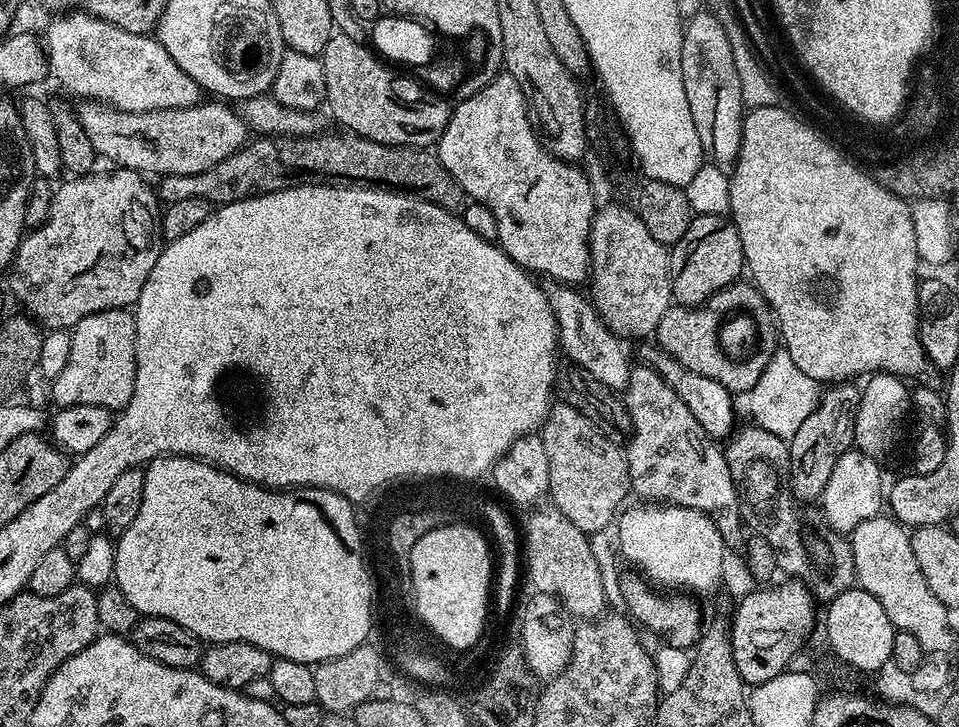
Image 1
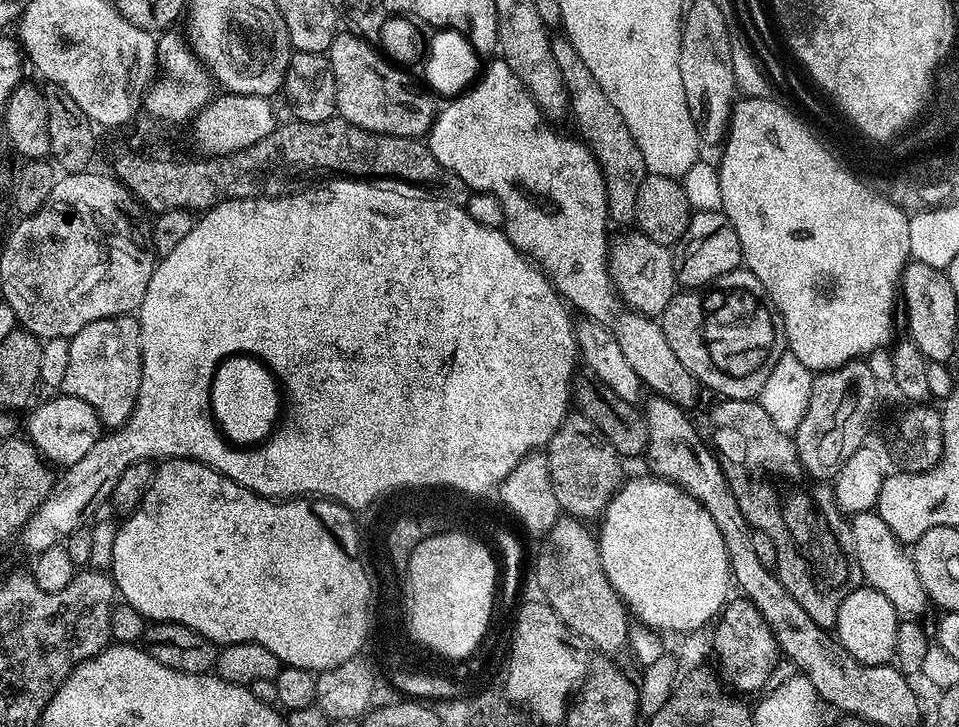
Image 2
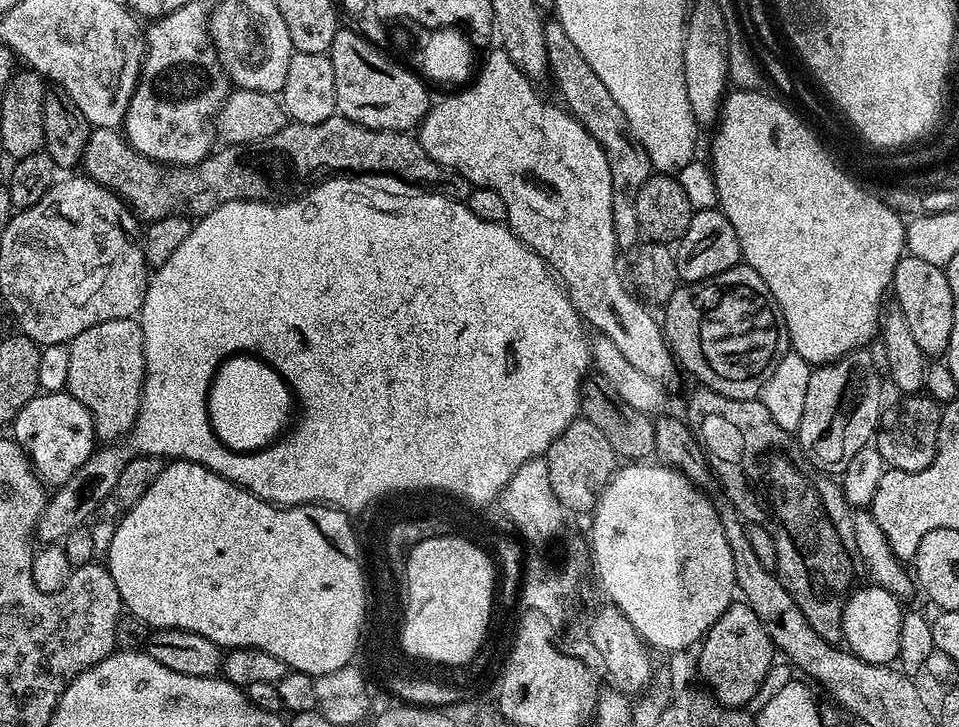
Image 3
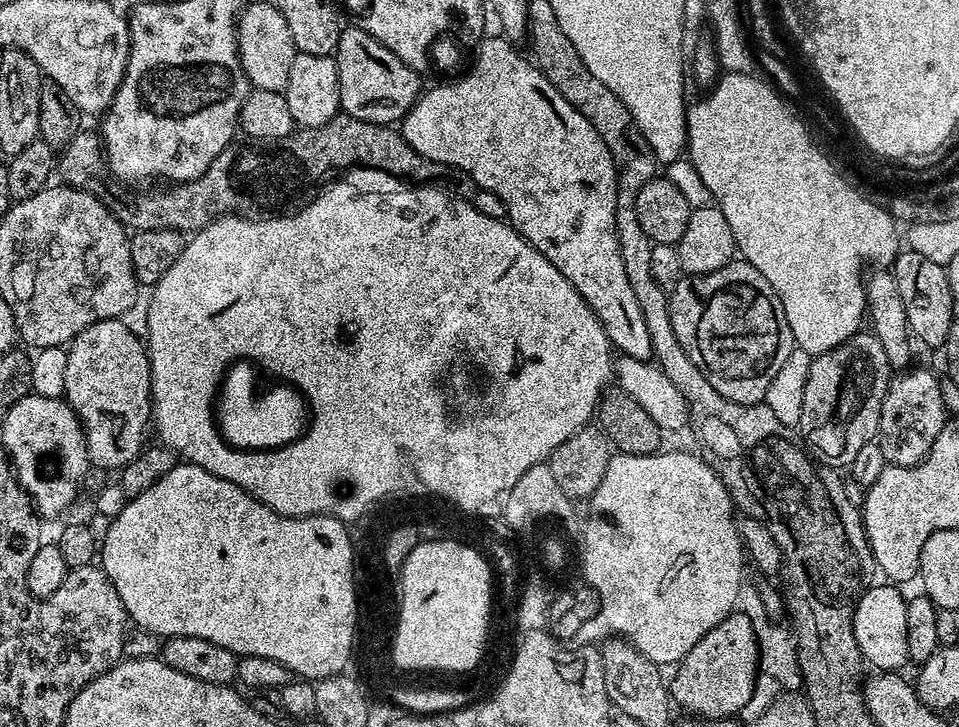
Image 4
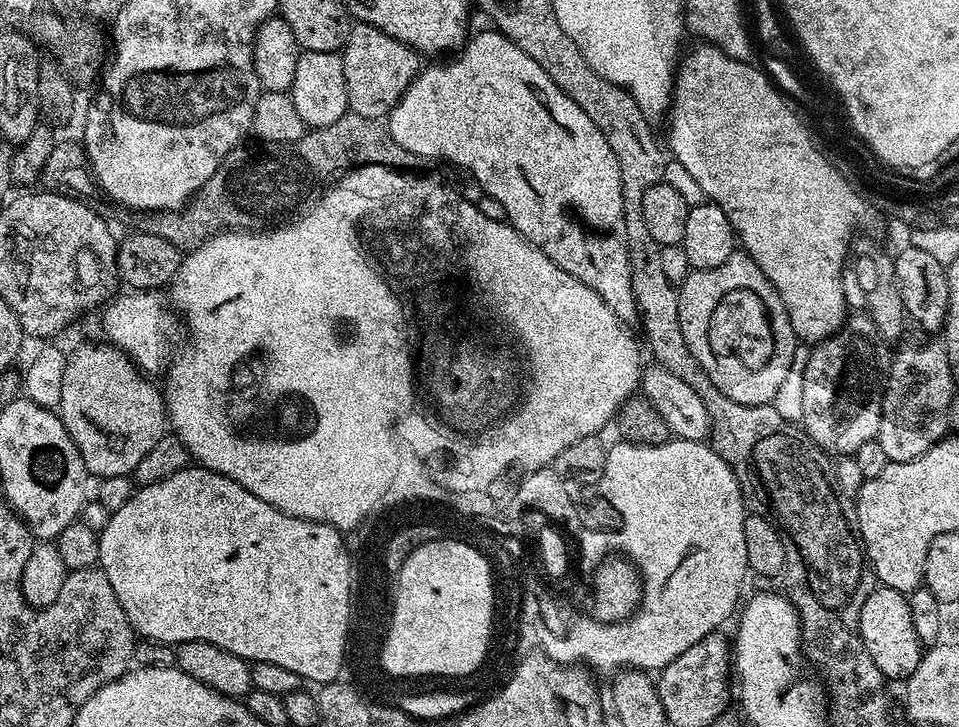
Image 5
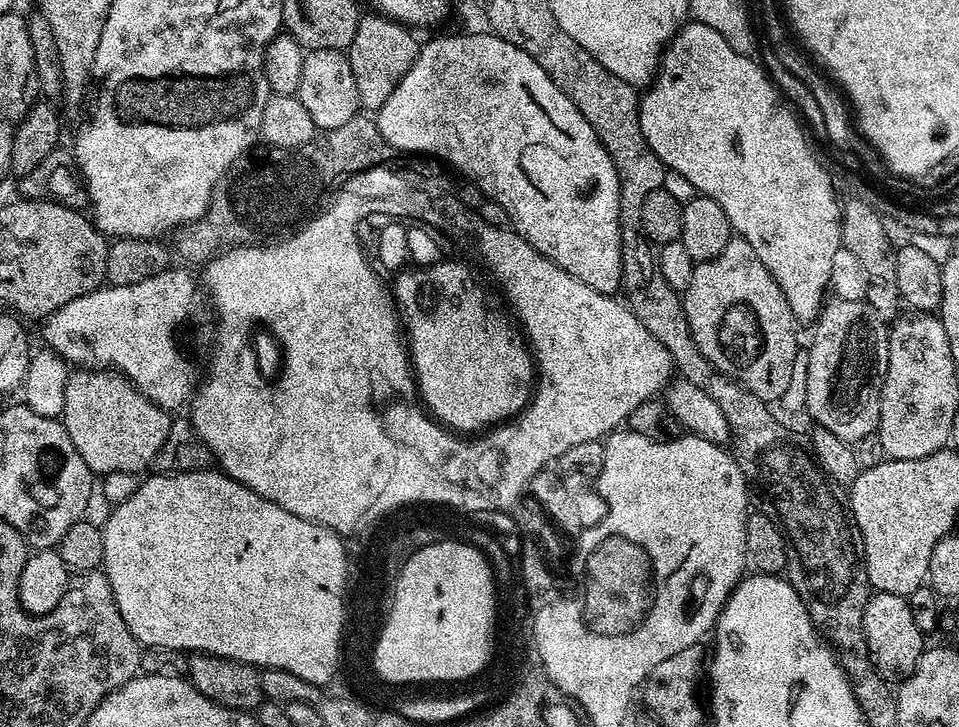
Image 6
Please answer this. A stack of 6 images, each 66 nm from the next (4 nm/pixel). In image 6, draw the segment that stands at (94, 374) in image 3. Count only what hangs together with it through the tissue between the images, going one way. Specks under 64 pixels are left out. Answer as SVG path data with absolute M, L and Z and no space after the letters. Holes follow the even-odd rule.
M100 366L76 370L66 382L66 406L62 417L64 429L66 434L70 434L70 442L74 442L74 450L82 454L82 462L86 462L90 471L101 477L112 471L142 473L144 467L147 469L151 465L158 450L162 450L162 442L166 442L166 434L170 434L172 421L173 417L165 409L143 396L115 370L105 370Z

